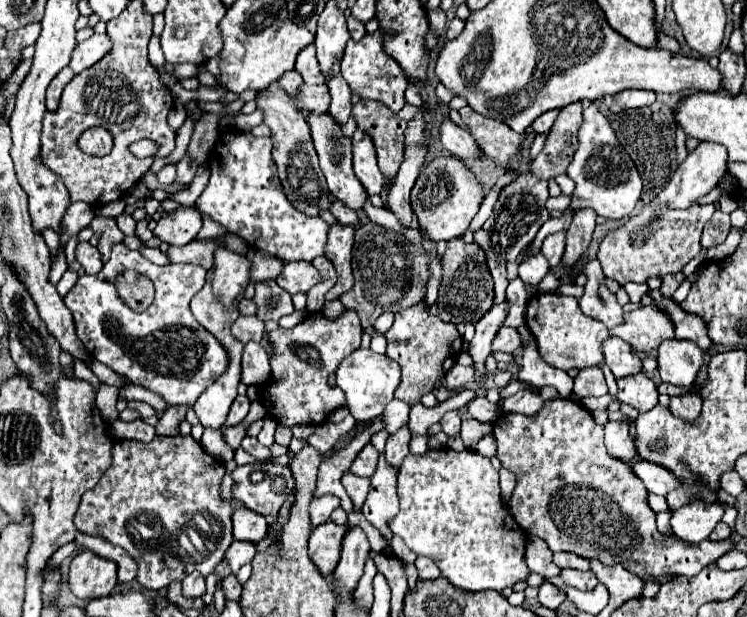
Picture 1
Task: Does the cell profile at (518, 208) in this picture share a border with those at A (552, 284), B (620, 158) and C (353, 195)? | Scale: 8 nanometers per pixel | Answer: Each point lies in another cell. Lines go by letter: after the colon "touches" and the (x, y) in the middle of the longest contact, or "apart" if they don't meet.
A: apart
B: touches (533, 237)
C: apart

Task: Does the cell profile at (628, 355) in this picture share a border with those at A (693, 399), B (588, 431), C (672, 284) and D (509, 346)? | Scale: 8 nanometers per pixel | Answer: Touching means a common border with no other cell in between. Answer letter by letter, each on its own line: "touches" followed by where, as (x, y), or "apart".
A: apart
B: apart
C: apart
D: apart

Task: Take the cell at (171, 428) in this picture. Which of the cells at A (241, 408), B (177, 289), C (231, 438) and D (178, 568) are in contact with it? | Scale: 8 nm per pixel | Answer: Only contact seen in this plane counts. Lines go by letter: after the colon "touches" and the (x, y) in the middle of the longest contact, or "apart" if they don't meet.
A: apart
B: touches (179, 404)
C: apart
D: touches (167, 435)

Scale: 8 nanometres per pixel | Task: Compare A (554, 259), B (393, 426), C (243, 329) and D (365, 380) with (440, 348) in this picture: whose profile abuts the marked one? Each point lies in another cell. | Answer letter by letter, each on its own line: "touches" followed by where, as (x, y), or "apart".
A: apart
B: touches (403, 402)
C: apart
D: touches (400, 372)

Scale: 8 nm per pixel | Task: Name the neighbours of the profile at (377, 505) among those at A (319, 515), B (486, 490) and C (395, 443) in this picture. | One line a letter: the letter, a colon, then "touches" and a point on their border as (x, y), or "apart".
A: apart
B: touches (398, 507)
C: touches (389, 463)

